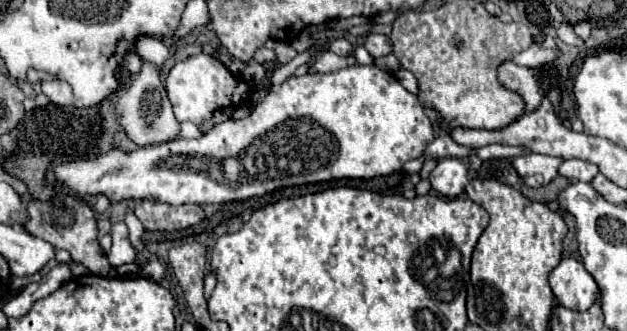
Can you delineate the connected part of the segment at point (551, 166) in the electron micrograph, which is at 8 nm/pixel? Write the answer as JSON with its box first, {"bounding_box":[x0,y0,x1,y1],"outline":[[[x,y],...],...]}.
{"bounding_box":[513,153,563,187],"outline":[[[539,153],[519,155],[513,159],[515,171],[523,179],[523,183],[529,187],[541,187],[553,181],[557,177],[557,169],[561,163],[563,163],[561,157],[539,155]]]}

